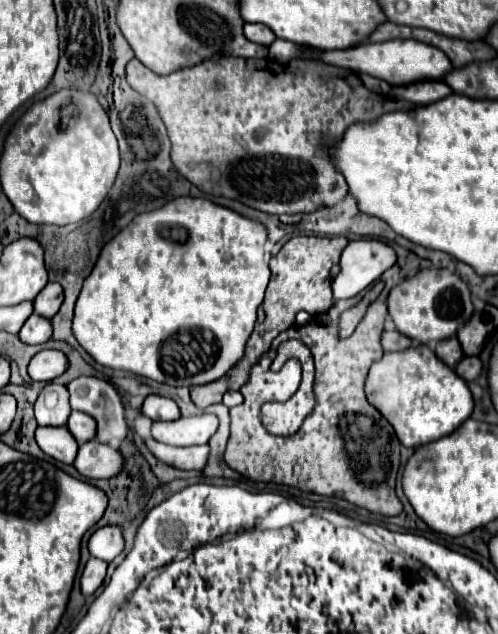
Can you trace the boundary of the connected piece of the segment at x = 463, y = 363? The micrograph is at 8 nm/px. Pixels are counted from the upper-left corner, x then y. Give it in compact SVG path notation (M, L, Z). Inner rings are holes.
M464 357L464 359L460 359L456 363L454 371L466 381L474 381L480 375L480 371L482 371L482 363L480 363L478 357Z

